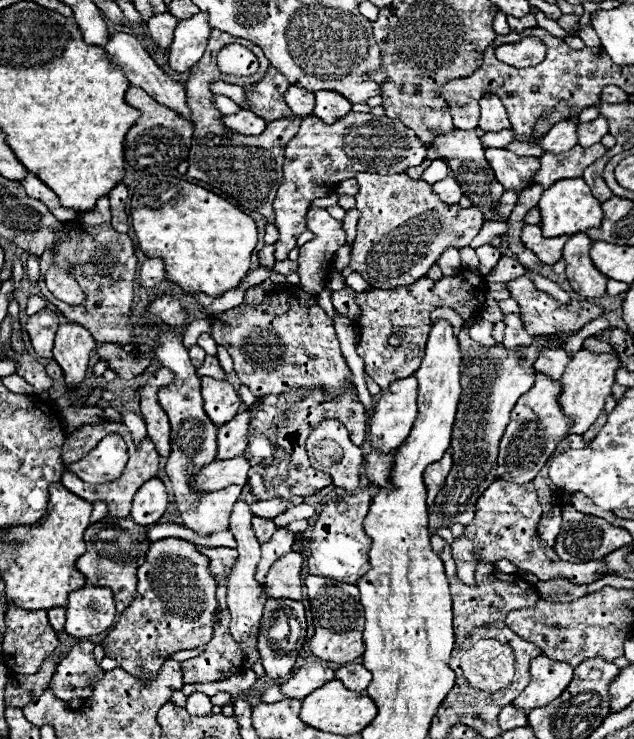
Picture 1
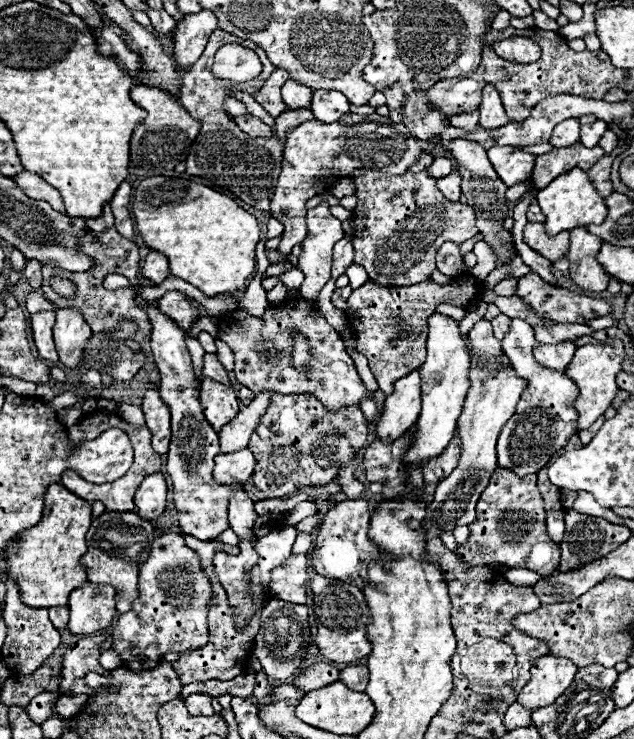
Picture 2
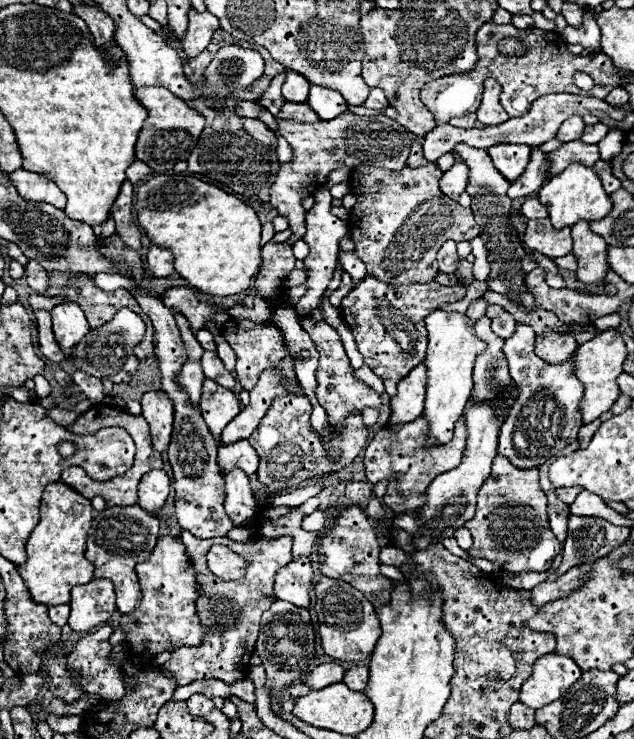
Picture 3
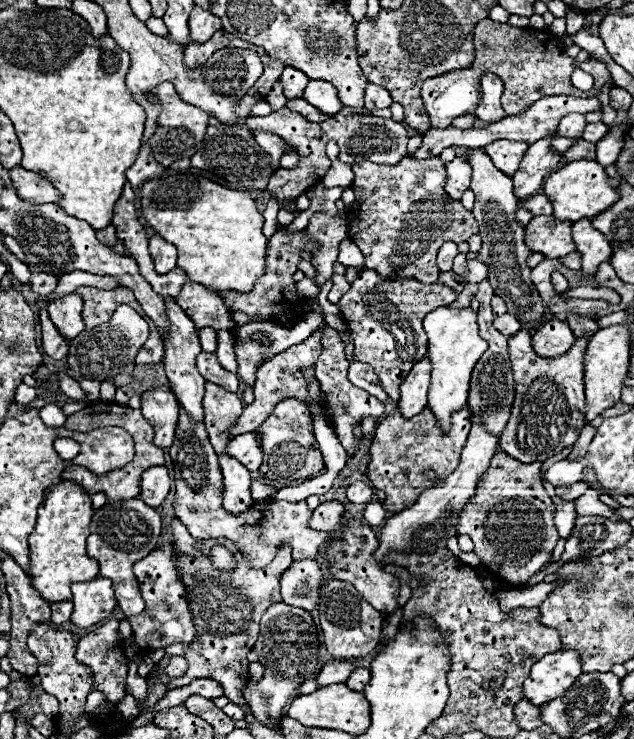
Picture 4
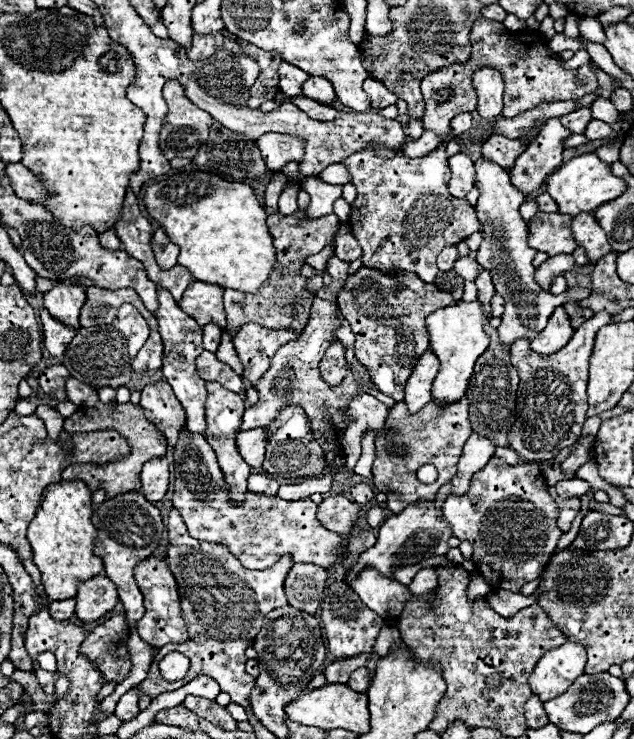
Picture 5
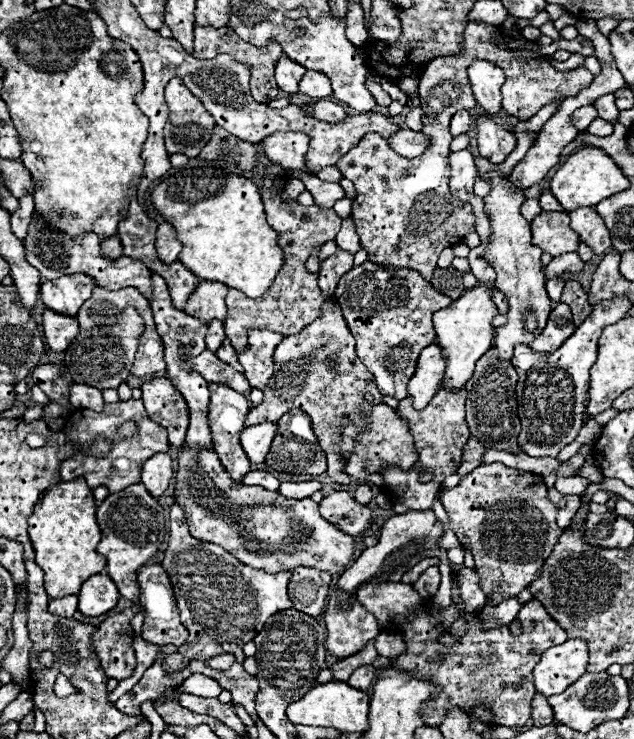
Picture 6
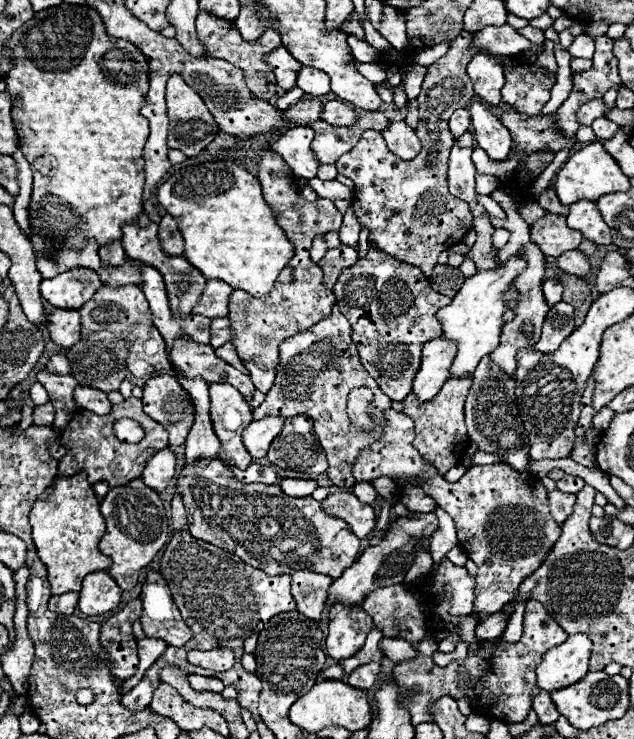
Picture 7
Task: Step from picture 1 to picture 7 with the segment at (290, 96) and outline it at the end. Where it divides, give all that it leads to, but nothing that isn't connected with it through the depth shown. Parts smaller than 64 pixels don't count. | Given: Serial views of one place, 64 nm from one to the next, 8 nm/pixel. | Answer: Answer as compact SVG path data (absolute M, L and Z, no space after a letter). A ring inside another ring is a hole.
M280 46L274 52L270 52L268 58L266 58L266 64L272 68L272 72L276 76L276 84L280 88L292 90L296 86L296 76L300 72L302 64L298 60L294 60L284 46Z

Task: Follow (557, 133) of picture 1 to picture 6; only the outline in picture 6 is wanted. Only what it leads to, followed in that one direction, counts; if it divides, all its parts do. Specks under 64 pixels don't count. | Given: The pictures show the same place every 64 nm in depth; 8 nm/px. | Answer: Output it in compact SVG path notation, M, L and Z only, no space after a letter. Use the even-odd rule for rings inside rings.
M590 104L590 106L578 108L578 110L572 114L572 124L574 124L574 128L578 128L580 132L584 132L594 118L598 118L598 112L596 112L596 108Z

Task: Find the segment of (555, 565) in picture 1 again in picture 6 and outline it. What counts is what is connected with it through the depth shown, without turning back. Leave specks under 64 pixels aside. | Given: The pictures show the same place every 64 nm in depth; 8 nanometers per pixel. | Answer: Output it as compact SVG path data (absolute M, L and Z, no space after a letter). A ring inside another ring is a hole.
M492 462L482 464L458 486L442 492L452 530L460 544L472 550L474 570L490 602L516 596L526 584L536 580L556 540L562 536L564 530L556 524L556 508L546 490L542 476Z

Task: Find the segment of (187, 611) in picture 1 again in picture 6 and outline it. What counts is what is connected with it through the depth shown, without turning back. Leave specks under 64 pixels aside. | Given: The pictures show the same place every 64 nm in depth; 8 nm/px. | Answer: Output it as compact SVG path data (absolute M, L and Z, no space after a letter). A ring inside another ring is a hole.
M160 564L142 566L136 574L138 574L138 586L140 586L140 604L144 606L142 638L146 642L158 644L158 646L164 646L164 644L182 646L188 638L188 632L186 632L184 624L180 622L180 612L176 606L176 598L174 598L174 590L168 580L168 574L164 572L164 568Z

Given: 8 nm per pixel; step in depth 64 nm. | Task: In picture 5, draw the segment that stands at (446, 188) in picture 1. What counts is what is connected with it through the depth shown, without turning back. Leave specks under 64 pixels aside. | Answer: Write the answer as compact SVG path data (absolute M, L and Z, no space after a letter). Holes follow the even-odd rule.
M458 152L452 158L448 158L448 166L452 170L448 190L454 198L464 198L474 188L474 162L468 154Z

